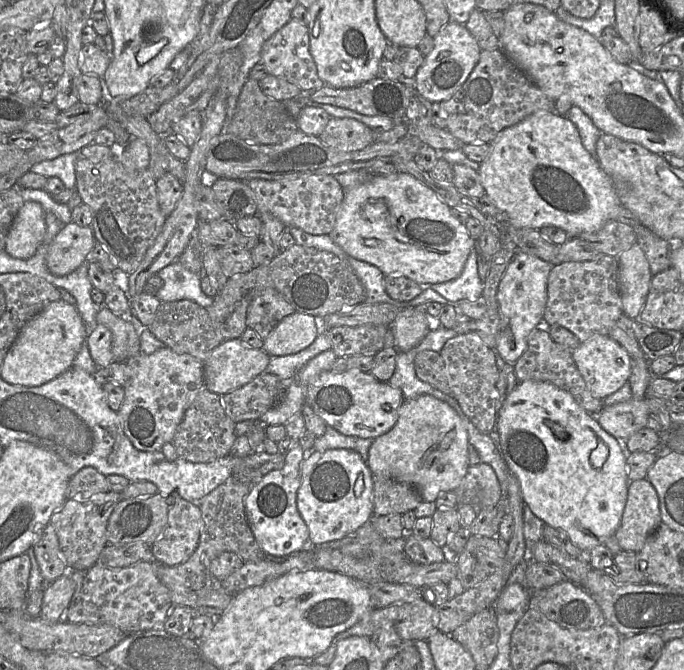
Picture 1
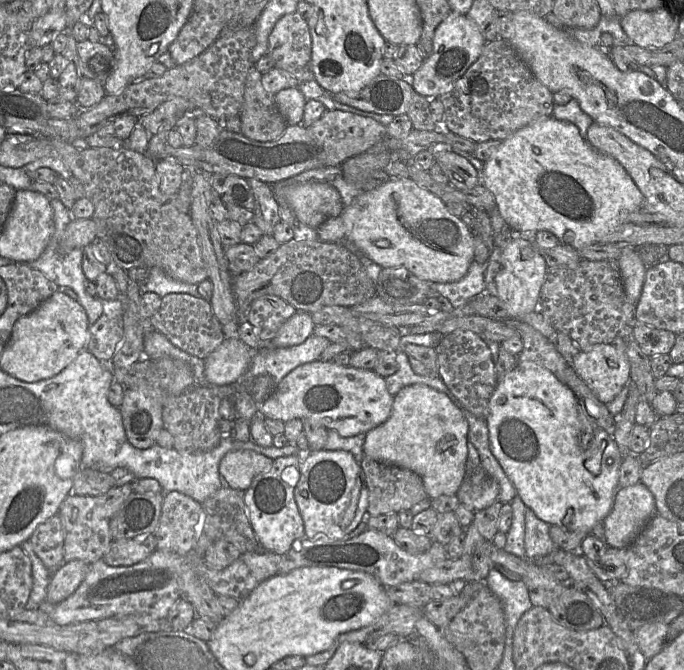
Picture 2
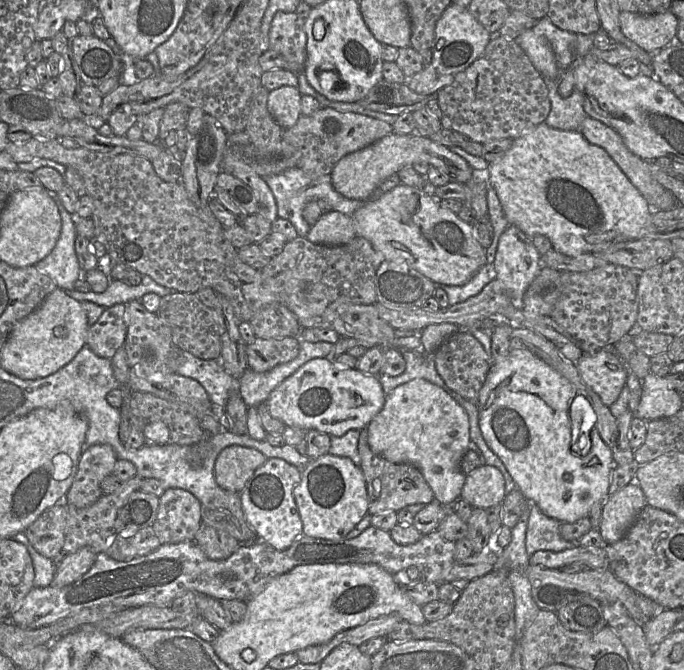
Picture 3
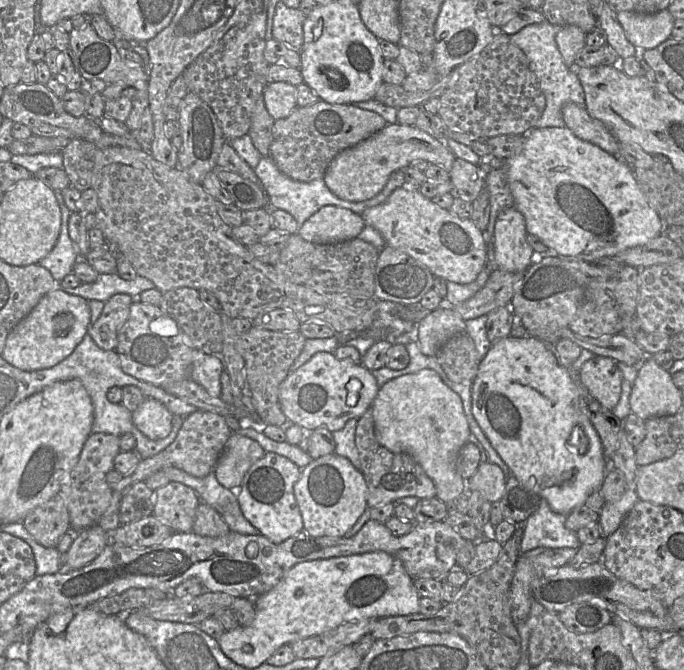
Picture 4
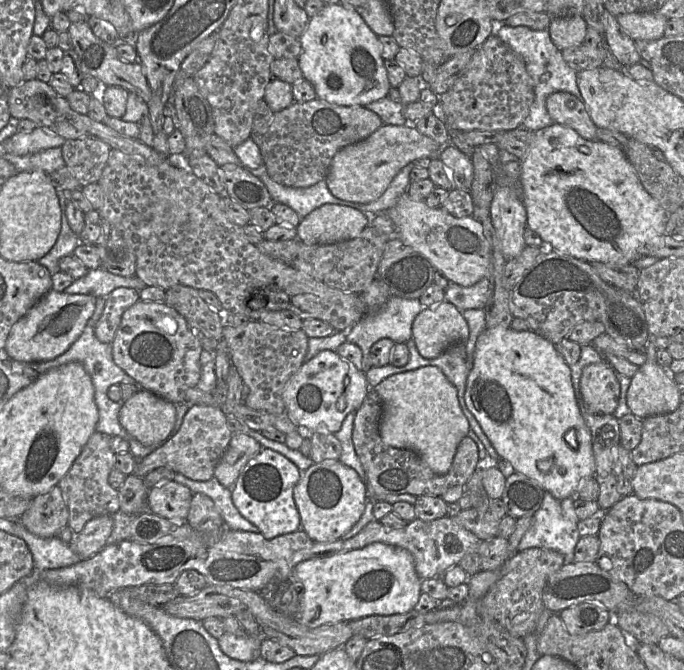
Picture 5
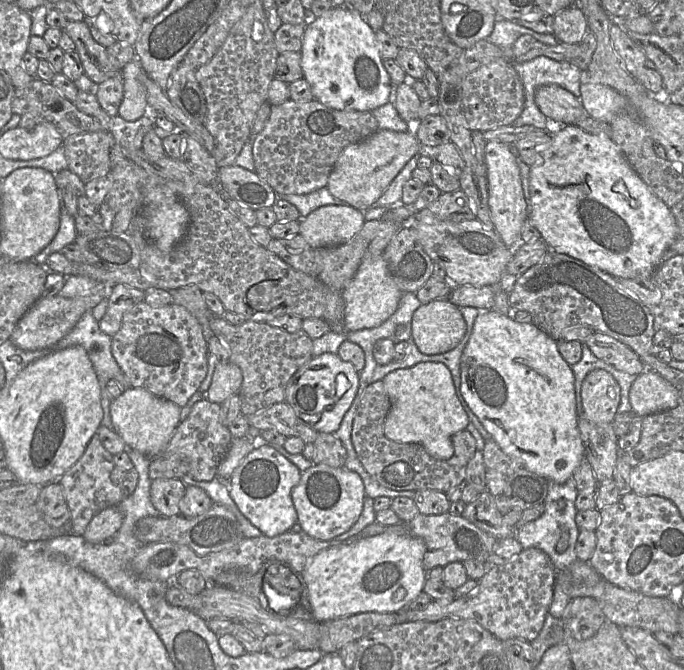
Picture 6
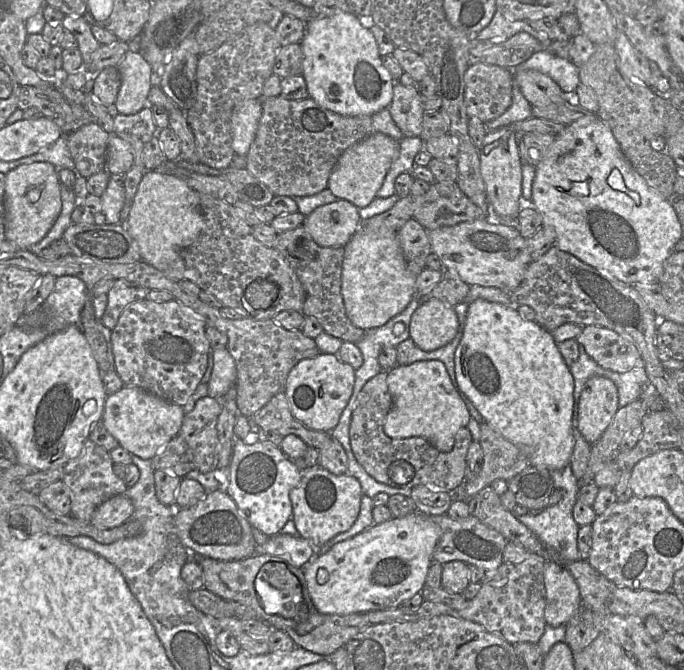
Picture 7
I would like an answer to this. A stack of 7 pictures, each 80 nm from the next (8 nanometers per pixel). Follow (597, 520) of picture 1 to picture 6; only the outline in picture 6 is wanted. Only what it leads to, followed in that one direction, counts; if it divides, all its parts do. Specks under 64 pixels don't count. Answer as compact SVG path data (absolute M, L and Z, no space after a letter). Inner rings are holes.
M478 309L470 338L461 357L461 393L472 412L479 418L491 437L500 448L509 456L521 461L524 467L531 472L548 478L558 483L564 483L573 477L573 472L585 457L585 448L581 440L576 413L576 399L574 387L574 374L571 366L563 359L558 351L557 343L543 330L533 323L519 323L510 316L500 314L492 309Z

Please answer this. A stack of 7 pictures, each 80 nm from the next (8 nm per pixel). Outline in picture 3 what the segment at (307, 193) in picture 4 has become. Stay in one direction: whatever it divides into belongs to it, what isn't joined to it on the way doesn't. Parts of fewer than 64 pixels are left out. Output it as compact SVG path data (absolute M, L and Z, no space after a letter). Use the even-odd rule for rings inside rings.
M293 167L279 174L263 177L271 189L276 205L278 217L289 220L297 231L297 235L306 238L311 226L303 217L303 209L311 201L321 200L328 211L334 210L351 216L356 210L368 203L366 200L349 199L338 193L332 186L330 173L327 175L308 174Z

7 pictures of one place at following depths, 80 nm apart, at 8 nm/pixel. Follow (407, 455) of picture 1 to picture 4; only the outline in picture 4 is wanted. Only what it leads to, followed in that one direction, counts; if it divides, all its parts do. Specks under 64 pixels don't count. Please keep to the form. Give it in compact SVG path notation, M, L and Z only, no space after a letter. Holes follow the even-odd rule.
M432 369L396 377L379 388L371 406L377 441L395 453L410 454L436 487L436 498L447 503L467 491L466 481L456 469L460 449L471 430L460 396Z

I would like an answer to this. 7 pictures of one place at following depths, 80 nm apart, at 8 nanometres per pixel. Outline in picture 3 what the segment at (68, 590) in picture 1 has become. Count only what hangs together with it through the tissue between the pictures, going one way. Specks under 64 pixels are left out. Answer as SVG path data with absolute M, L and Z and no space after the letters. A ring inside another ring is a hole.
M87 546L65 555L56 567L51 585L60 588L73 584L92 567L96 556L93 549Z

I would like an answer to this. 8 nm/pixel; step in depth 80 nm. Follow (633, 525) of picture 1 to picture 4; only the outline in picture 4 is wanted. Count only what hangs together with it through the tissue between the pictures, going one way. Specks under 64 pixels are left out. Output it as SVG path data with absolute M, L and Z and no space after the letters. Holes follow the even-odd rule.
M626 489L618 501L612 503L605 502L598 520L601 537L606 538L614 533L639 500L636 490Z

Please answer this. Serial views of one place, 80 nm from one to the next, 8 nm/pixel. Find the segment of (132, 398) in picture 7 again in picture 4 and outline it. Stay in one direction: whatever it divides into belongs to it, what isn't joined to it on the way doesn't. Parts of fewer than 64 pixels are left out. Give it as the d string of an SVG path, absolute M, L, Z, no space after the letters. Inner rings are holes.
M148 397L132 412L132 422L150 440L166 438L173 427L174 415L160 401Z

